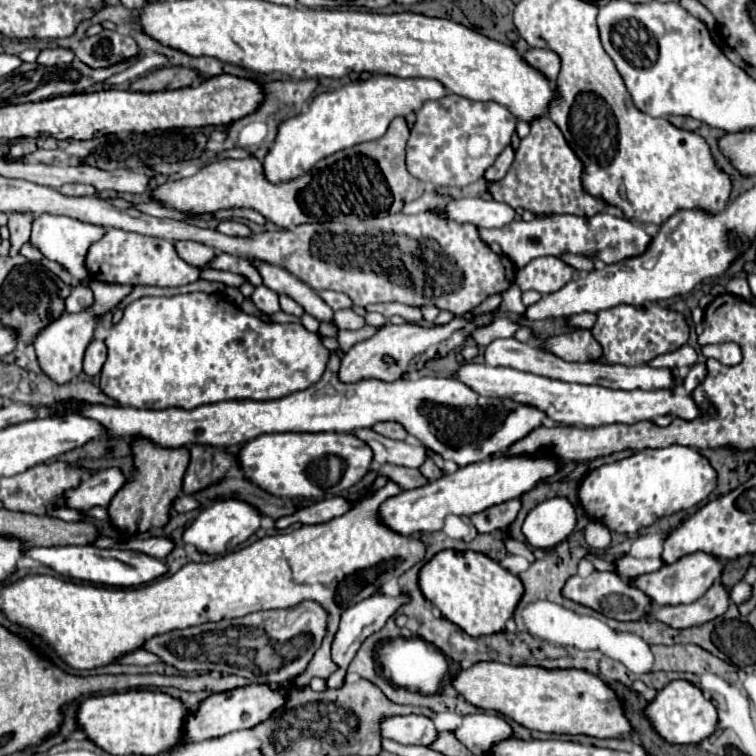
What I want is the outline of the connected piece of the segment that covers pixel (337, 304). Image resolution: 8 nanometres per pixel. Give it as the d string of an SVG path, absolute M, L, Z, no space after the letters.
M317 291L319 297L333 309L333 311L339 311L339 309L345 309L345 307L351 307L351 299L343 293L337 293L337 291Z

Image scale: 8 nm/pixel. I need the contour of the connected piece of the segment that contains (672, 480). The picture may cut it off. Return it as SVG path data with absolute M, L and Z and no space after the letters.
M669 445L665 449L643 449L633 457L593 469L581 481L579 499L593 521L605 523L617 533L635 533L641 527L649 527L659 517L707 501L715 485L717 475L699 451L683 445Z

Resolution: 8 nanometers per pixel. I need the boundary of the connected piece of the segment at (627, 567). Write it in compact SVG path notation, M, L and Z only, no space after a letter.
M625 555L617 559L615 565L617 565L617 573L625 579L625 577L637 577L637 575L647 575L651 571L659 571L659 567L663 567L663 561L661 559L635 559L631 555Z

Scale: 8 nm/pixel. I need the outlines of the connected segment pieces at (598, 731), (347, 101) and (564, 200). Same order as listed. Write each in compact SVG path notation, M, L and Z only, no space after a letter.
M481 661L473 665L471 669L463 669L455 679L453 687L475 707L485 709L485 711L497 711L519 725L543 733L557 733L557 735L589 735L597 739L621 739L625 735L633 733L633 727L623 715L623 709L617 709L613 713L605 711L605 705L609 701L619 701L617 693L597 675L589 671L579 671L579 669L553 669L547 671L543 667L527 667L527 665L505 665L497 661Z
M377 73L365 81L351 81L337 91L321 93L311 101L307 113L287 119L279 127L275 145L263 159L265 177L273 183L295 179L323 157L383 137L393 117L405 117L409 111L419 111L425 101L441 99L447 93L443 83L435 79L399 79L385 73Z
M549 117L535 119L531 123L531 133L521 139L515 161L507 175L499 181L487 185L487 191L495 201L503 201L513 209L523 207L533 213L553 213L553 215L581 215L591 217L605 211L609 205L593 197L583 187L583 161L571 151L563 133Z

